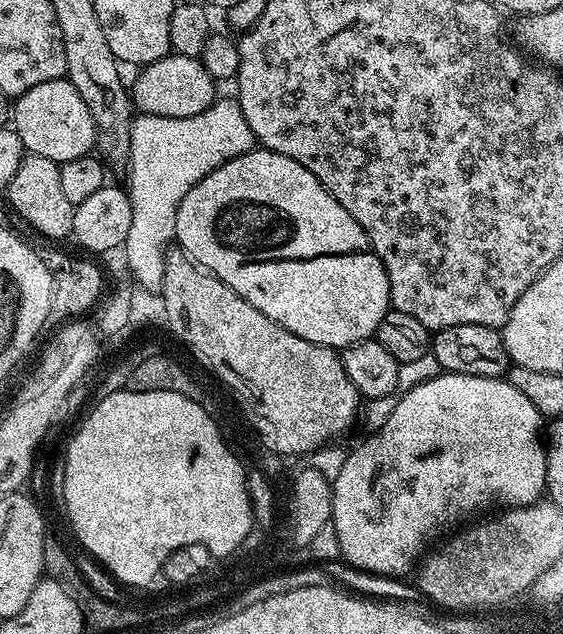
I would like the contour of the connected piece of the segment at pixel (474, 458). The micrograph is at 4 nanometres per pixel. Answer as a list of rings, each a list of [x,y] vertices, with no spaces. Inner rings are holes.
[[[442,373],[433,380],[423,381],[415,385],[409,392],[401,395],[399,405],[387,418],[386,424],[372,432],[357,448],[350,450],[343,462],[343,469],[331,480],[333,484],[333,517],[332,525],[338,533],[340,558],[361,571],[370,571],[373,575],[405,575],[418,566],[419,560],[426,554],[429,542],[440,533],[444,527],[489,507],[492,503],[502,503],[502,508],[526,507],[538,502],[546,494],[545,490],[545,452],[543,446],[543,416],[504,378],[488,379],[474,375],[450,375]]]

